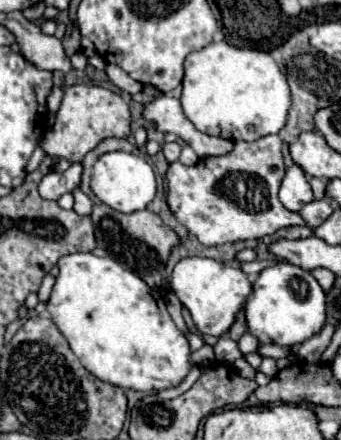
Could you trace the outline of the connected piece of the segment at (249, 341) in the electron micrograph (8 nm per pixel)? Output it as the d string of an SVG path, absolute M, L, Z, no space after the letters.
M244 333L242 339L238 341L238 347L240 347L240 351L242 351L244 355L248 355L248 353L258 353L260 341L258 341L252 333Z

